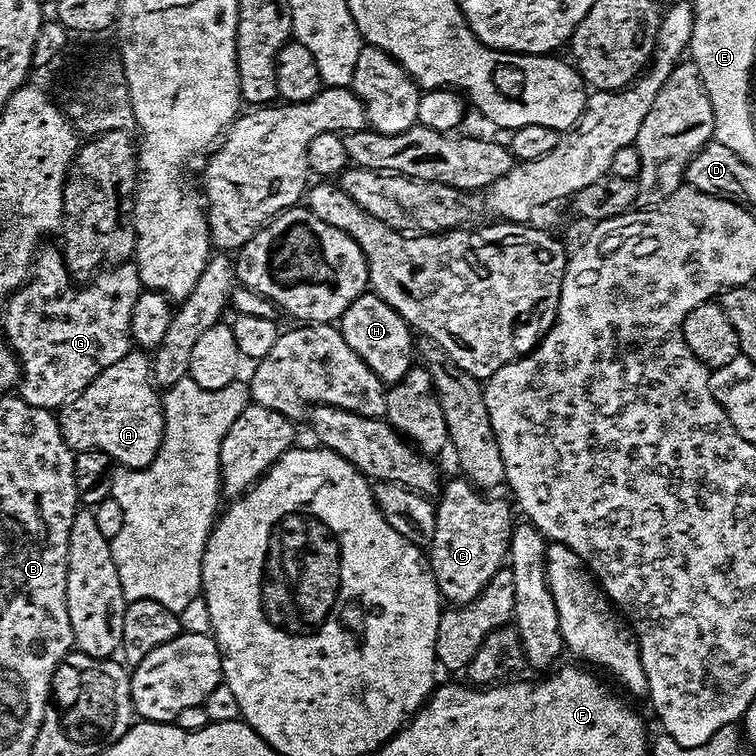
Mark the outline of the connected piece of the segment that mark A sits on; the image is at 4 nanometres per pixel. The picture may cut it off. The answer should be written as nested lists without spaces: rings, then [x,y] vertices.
[[[130,350],[114,366],[106,366],[84,389],[59,409],[60,436],[73,453],[102,450],[120,468],[144,468],[155,458],[164,434],[164,406],[161,393],[152,382],[150,360],[143,351]]]

